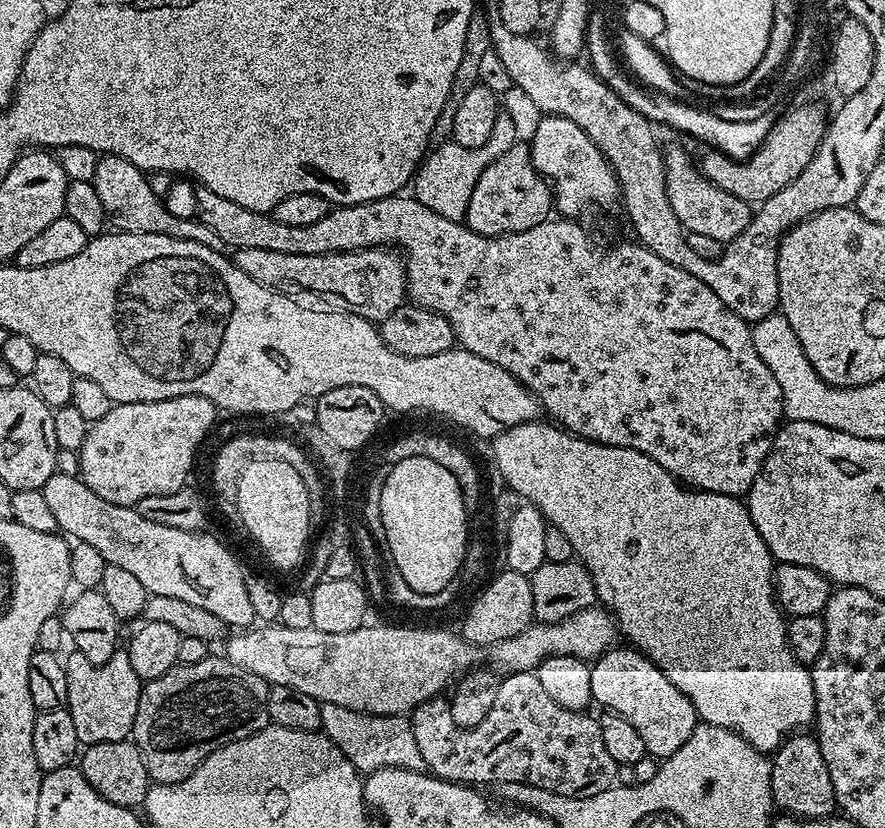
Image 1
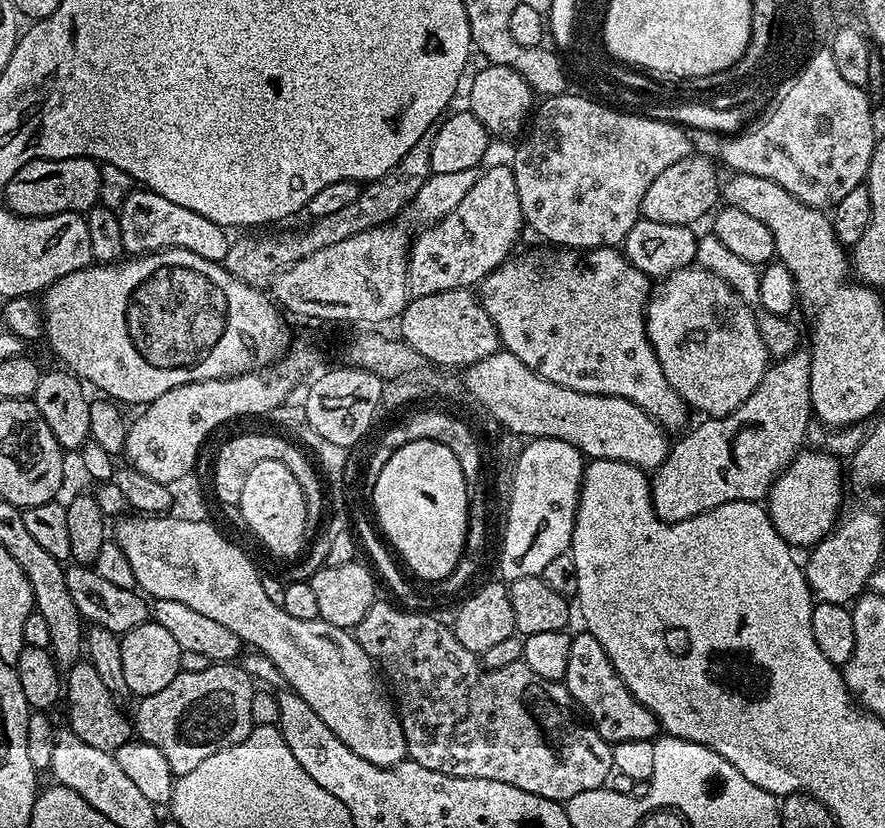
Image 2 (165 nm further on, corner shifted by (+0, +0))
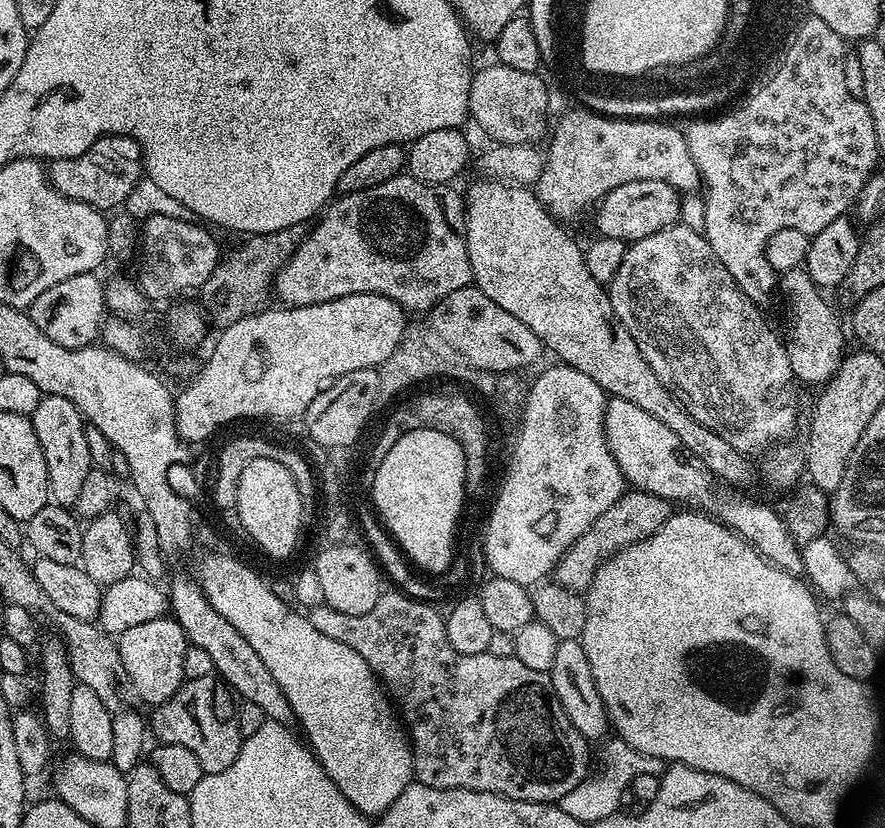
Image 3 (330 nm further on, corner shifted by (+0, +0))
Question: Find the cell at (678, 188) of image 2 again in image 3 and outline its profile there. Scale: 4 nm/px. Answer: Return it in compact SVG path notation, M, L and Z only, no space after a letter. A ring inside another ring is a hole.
M657 180L626 182L610 190L610 194L606 194L604 199L595 205L597 233L600 236L618 238L625 242L658 234L658 230L666 230L671 224L679 221L681 199L681 193L666 182Z

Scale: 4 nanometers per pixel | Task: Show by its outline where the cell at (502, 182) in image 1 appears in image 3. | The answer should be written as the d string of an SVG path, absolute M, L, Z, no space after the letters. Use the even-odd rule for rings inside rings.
M401 174L390 178L390 182L382 182L382 186L370 186L370 190L358 190L349 196L343 194L337 195L319 213L318 219L307 229L309 232L306 232L306 235L301 239L300 245L294 250L294 254L286 261L280 273L276 276L274 285L275 299L277 296L280 299L277 301L281 305L297 308L298 306L310 306L318 302L330 302L334 298L342 298L350 294L378 294L379 296L385 296L394 302L398 302L401 308L407 310L409 313L431 313L432 307L442 298L446 298L446 294L454 294L454 290L462 290L473 283L468 247L464 241L464 210L466 200L461 193L459 196L454 189L455 187L445 186L443 184L418 182L410 175Z

